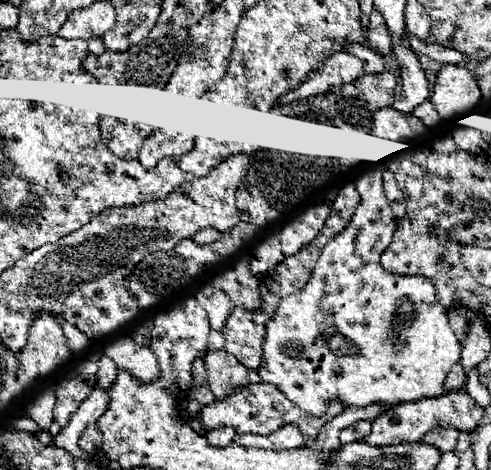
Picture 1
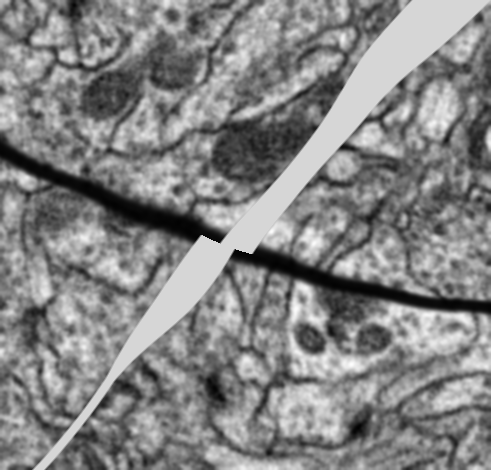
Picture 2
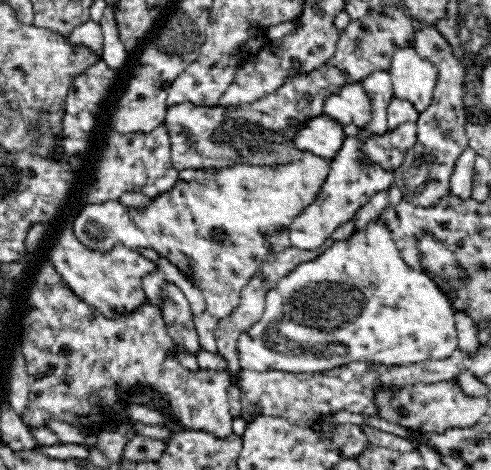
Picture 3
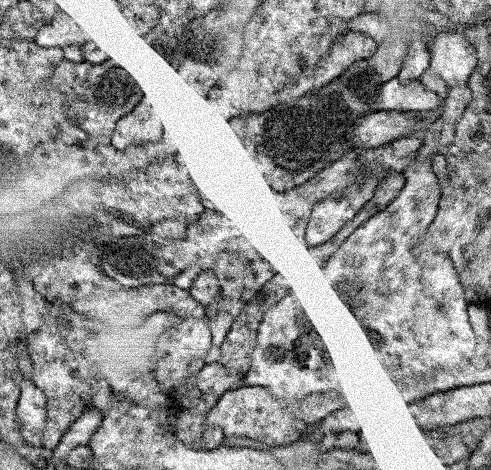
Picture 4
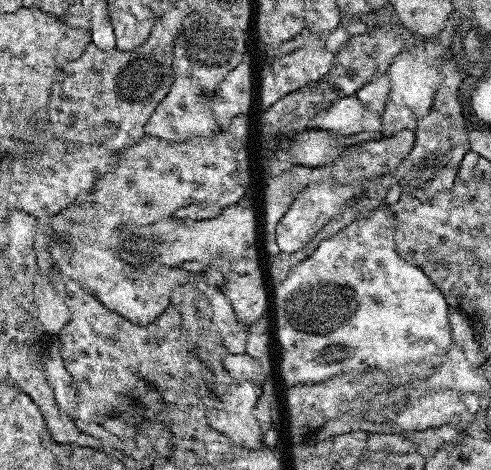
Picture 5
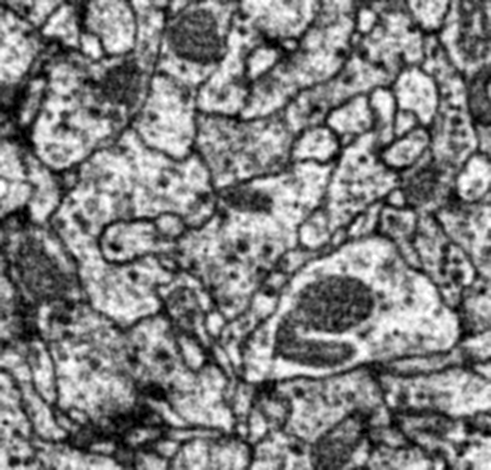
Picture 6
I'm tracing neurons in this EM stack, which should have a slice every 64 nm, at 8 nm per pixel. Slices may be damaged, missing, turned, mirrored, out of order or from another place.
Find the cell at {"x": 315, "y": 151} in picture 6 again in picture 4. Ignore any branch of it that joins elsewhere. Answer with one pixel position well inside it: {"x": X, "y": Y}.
{"x": 380, "y": 128}

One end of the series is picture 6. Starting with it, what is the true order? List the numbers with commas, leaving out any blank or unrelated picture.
6, 3, 5, 2, 4, 1

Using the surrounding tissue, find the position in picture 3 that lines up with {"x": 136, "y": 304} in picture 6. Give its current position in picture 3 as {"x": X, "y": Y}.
{"x": 119, "y": 293}

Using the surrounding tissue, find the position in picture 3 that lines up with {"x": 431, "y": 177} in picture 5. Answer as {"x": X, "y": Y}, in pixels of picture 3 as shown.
{"x": 429, "y": 175}

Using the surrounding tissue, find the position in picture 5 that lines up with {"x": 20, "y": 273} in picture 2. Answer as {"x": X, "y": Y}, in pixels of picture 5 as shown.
{"x": 37, "y": 297}

